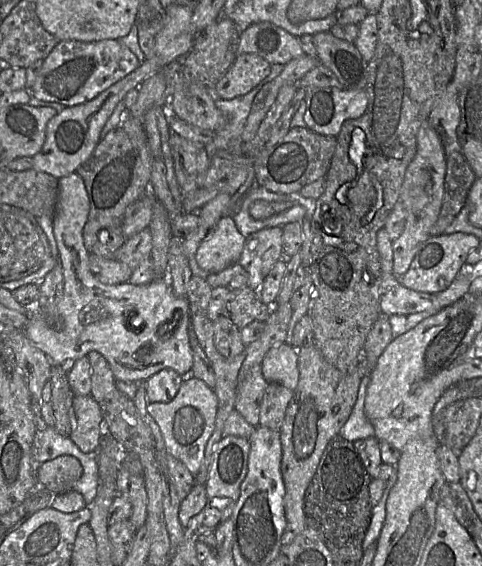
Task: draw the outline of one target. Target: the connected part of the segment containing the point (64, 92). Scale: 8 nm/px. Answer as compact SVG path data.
M120 39L96 42L62 40L44 59L44 64L30 92L32 97L39 100L72 107L94 99L136 70L140 64L136 55Z

